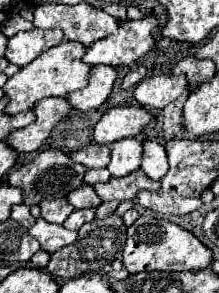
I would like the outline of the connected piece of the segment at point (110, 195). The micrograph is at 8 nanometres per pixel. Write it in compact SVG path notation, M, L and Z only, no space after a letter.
M137 170L137 172L133 172L129 176L123 176L123 178L111 178L107 184L95 184L93 188L97 190L101 200L123 202L123 200L135 200L139 190L157 192L159 182L145 176L143 170Z

